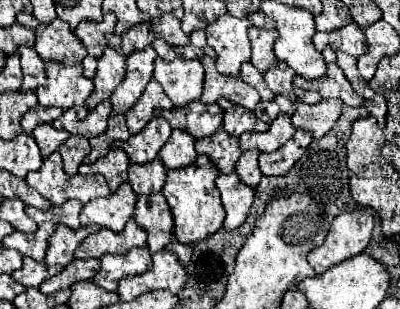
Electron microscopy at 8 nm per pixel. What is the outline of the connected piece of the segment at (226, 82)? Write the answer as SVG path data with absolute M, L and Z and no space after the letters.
M204 56L200 62L204 64L204 70L206 70L204 92L200 98L204 104L212 104L218 98L228 98L230 102L240 104L248 110L256 108L260 94L258 94L258 90L254 90L254 86L242 82L242 78L238 78L238 76L230 78L230 76L218 74L218 70L214 66L214 58L210 58L210 56Z

